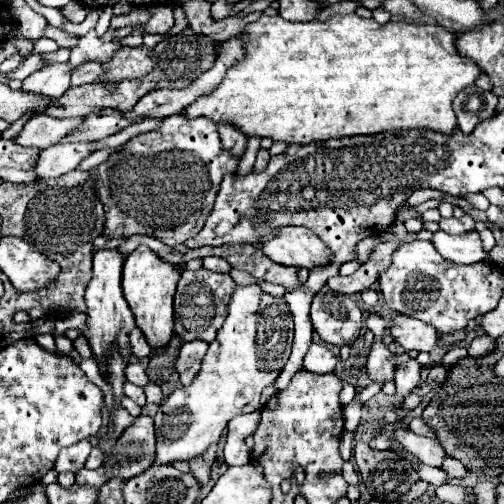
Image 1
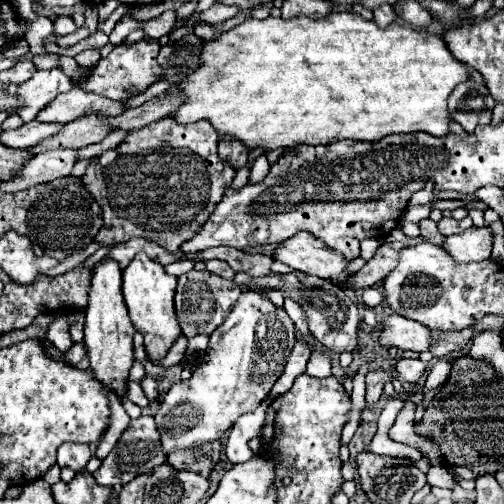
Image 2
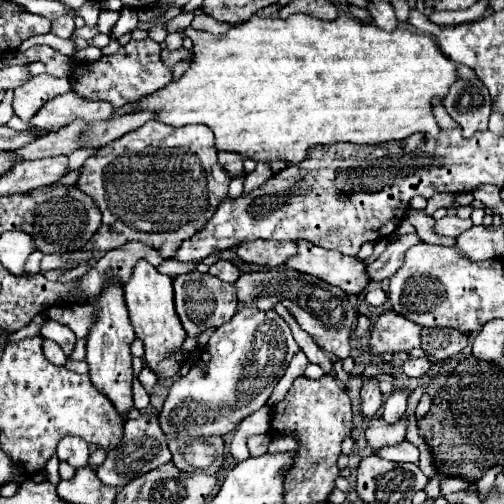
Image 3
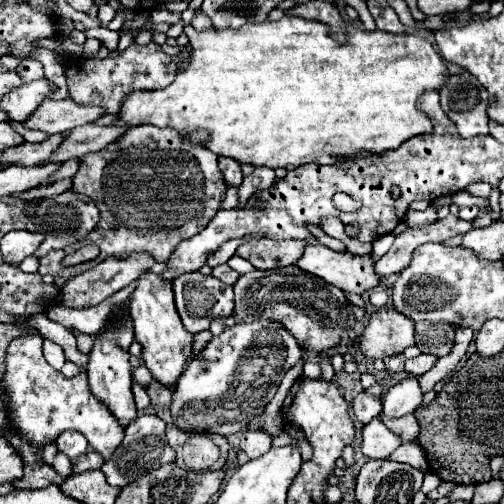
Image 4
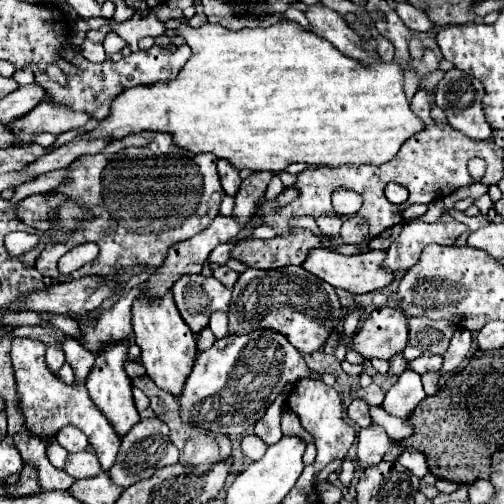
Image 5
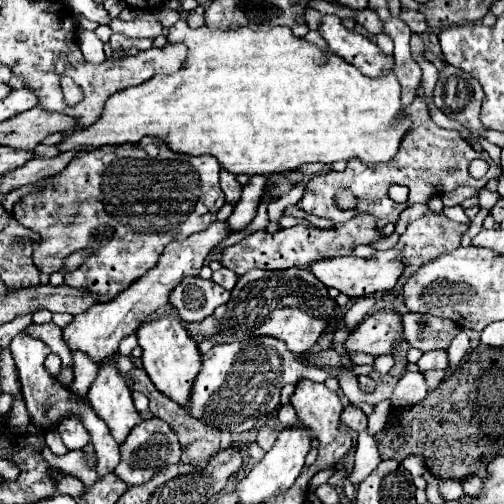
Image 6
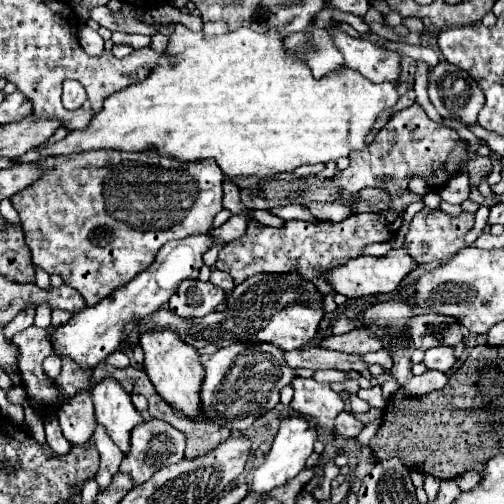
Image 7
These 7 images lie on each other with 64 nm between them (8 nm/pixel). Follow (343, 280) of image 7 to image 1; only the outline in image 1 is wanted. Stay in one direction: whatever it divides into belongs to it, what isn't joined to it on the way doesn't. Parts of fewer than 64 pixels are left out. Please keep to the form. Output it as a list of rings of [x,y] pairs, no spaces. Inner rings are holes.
[[[282,228],[278,236],[264,242],[260,250],[276,264],[284,266],[312,270],[332,264],[332,250],[328,250],[326,244],[308,228]]]

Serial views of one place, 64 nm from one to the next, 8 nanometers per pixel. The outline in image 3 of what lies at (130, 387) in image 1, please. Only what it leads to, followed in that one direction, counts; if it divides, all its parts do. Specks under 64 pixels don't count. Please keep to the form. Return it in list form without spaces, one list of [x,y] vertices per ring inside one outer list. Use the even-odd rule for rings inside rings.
[[[134,380],[134,406],[138,410],[144,410],[148,404],[150,404],[150,398],[148,398],[148,392],[142,388],[142,384],[138,380]]]

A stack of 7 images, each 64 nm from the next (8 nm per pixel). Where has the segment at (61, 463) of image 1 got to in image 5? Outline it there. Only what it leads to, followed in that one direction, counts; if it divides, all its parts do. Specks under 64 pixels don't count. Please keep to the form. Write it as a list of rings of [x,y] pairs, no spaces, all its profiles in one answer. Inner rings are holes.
[[[62,428],[56,434],[60,446],[64,446],[68,452],[80,452],[86,450],[88,446],[88,438],[78,430],[78,428]]]

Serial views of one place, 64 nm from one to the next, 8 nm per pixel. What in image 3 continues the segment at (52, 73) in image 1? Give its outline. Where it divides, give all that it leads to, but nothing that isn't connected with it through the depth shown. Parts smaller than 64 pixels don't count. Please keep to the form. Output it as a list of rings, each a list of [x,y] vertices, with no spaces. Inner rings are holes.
[[[48,74],[34,76],[24,86],[14,90],[14,114],[28,122],[48,100],[60,96],[62,92],[62,78],[52,78]]]

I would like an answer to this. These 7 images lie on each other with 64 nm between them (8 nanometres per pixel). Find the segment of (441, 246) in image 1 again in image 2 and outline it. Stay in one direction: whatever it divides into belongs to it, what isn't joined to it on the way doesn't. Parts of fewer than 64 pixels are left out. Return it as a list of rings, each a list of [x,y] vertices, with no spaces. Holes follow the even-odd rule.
[[[488,226],[484,228],[468,228],[462,234],[448,236],[444,242],[444,250],[450,252],[450,256],[456,262],[480,262],[488,260],[492,254],[494,246],[494,236]]]

